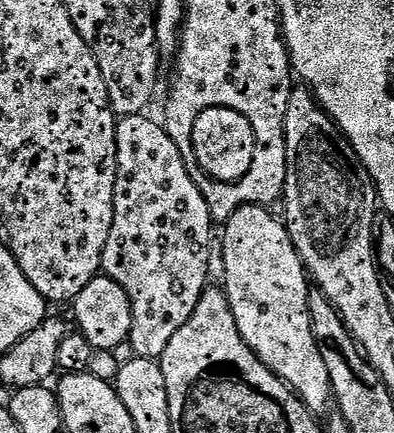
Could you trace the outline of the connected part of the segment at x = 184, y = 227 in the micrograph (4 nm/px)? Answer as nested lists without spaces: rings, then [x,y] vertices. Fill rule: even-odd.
[[[146,115],[123,117],[117,122],[118,130],[116,131],[116,143],[118,144],[118,178],[116,179],[116,191],[114,192],[114,222],[112,231],[108,235],[108,243],[104,247],[102,256],[102,269],[105,276],[110,277],[113,281],[120,283],[130,295],[132,309],[134,311],[134,322],[130,332],[129,348],[135,357],[148,357],[151,359],[160,359],[172,343],[172,335],[188,323],[192,311],[196,311],[196,303],[200,303],[202,293],[208,288],[206,276],[210,273],[210,227],[212,227],[211,215],[208,203],[201,193],[199,182],[190,174],[187,158],[182,157],[181,152],[177,149],[176,143],[166,133],[165,128],[156,120],[149,121]]]

